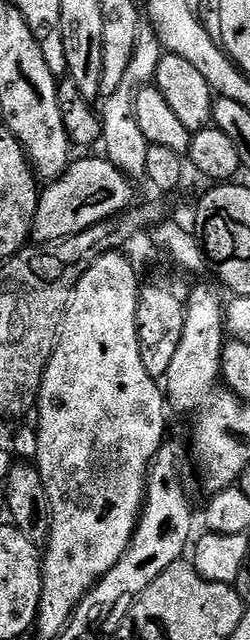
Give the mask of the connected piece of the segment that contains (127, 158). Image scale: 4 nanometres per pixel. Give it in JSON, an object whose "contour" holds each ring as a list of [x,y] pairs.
{"contour":[[[139,21],[135,27],[134,47],[131,59],[128,61],[127,70],[123,73],[123,79],[107,96],[100,109],[99,124],[101,126],[100,142],[103,143],[103,155],[119,170],[125,172],[128,178],[142,178],[145,174],[144,150],[145,141],[139,125],[133,114],[133,96],[135,88],[148,86],[155,78],[159,59],[163,50],[153,26],[147,21]]]}

